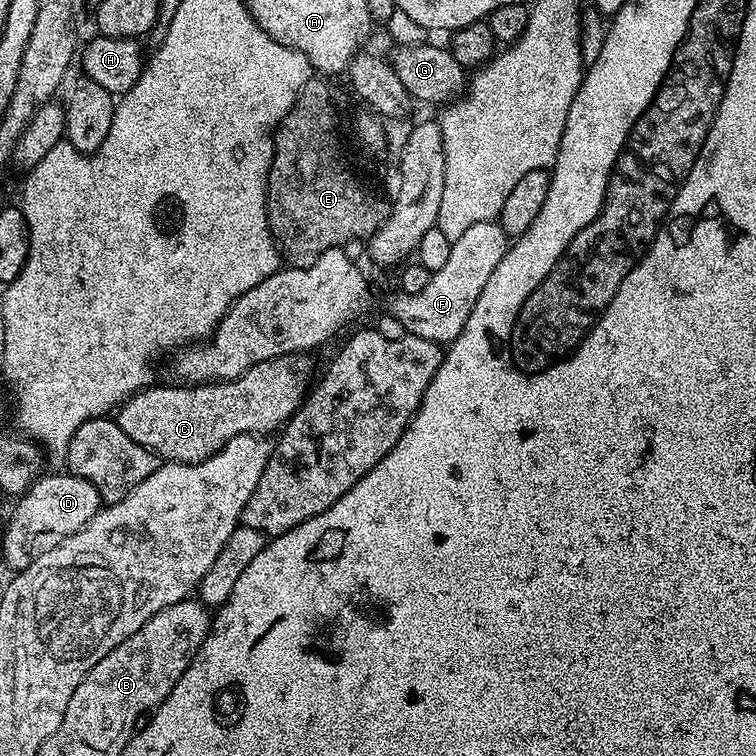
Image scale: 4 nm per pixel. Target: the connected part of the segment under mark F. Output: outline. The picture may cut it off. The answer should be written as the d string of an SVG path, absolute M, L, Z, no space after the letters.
M496 220L470 226L462 238L452 241L450 258L442 265L442 270L432 273L430 282L426 282L418 294L396 294L390 314L402 322L405 333L409 336L426 338L441 346L451 344L454 338L458 338L458 334L462 334L462 326L466 326L466 318L470 318L470 310L474 310L478 294L482 294L490 274L494 274L498 262L502 262L507 254L509 243L510 237Z

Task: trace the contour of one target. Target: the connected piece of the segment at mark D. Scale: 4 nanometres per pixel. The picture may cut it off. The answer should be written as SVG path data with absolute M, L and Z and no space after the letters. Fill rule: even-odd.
M71 474L64 476L41 475L28 491L15 501L16 509L4 528L4 560L19 570L30 566L46 550L54 550L67 536L82 530L90 518L94 518L102 507L98 490L86 478Z

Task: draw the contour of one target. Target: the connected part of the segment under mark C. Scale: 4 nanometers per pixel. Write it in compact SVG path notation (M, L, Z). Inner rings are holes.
M293 354L263 360L238 378L211 384L176 386L180 388L149 386L120 405L114 419L138 446L146 446L161 461L197 464L220 452L238 434L272 434L283 429L304 403L308 375L312 372L308 359L307 355Z

